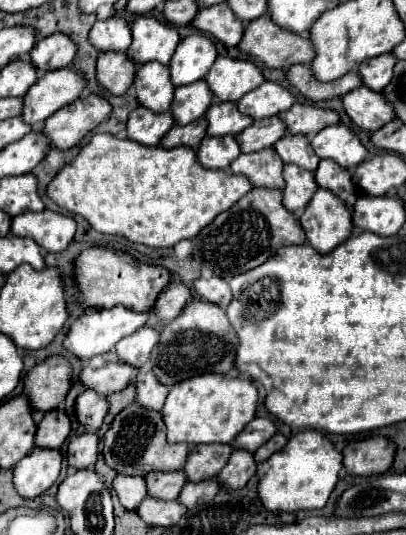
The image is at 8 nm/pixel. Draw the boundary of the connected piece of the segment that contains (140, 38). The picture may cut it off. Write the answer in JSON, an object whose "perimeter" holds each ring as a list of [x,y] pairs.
{"perimeter":[[[138,17],[132,23],[132,45],[126,55],[136,65],[144,65],[148,61],[168,65],[178,41],[180,37],[172,25],[160,23],[152,17]]]}

